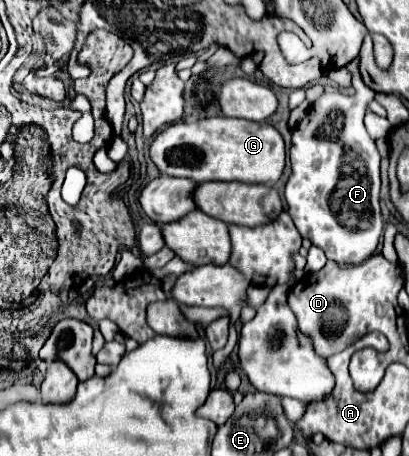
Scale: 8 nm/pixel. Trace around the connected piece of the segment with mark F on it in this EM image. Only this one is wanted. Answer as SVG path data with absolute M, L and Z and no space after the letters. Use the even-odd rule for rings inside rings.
M353 60L349 70L353 72L355 92L323 92L293 130L289 148L291 176L285 186L289 214L293 214L301 236L309 238L313 246L319 246L329 260L341 266L361 264L373 256L383 234L379 208L381 156L363 124L367 104L375 98L375 92L363 84L359 60ZM337 122L343 122L343 130L339 132L339 138L333 140Z

